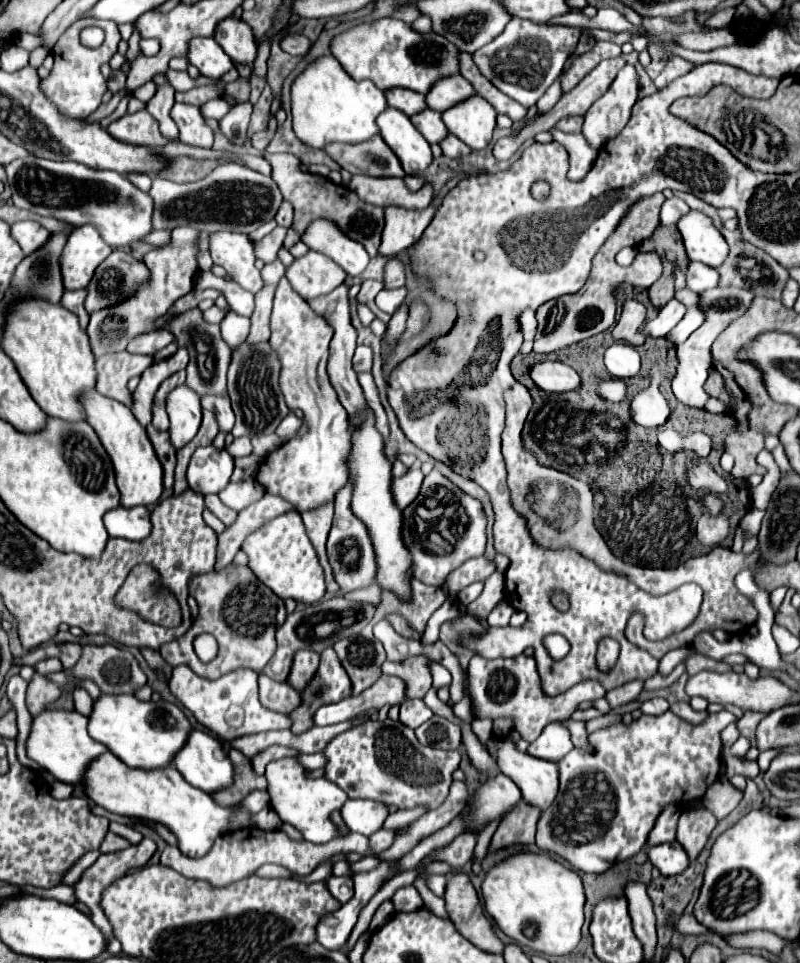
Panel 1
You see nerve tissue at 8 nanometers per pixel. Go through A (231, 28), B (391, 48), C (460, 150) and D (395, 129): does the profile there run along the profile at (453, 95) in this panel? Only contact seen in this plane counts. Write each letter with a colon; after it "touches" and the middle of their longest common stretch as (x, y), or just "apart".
A: apart
B: touches (439, 79)
C: apart
D: apart

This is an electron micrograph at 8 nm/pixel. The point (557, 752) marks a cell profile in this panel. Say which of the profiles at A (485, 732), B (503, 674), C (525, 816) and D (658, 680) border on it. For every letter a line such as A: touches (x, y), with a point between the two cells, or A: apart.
A: apart
B: touches (543, 729)
C: apart
D: apart

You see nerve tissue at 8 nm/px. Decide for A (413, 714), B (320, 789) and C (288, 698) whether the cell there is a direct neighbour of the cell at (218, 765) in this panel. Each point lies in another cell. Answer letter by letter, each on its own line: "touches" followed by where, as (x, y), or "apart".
A: apart
B: apart
C: apart

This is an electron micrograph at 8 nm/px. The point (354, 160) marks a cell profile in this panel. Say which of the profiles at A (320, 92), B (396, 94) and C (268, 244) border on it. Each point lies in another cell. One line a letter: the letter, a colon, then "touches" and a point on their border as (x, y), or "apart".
A: touches (349, 143)
B: apart
C: apart

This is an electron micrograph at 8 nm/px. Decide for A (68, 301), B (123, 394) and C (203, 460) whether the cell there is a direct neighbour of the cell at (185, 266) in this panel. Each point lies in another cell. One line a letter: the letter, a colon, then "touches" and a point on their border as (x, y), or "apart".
A: touches (88, 322)
B: touches (111, 353)
C: apart

